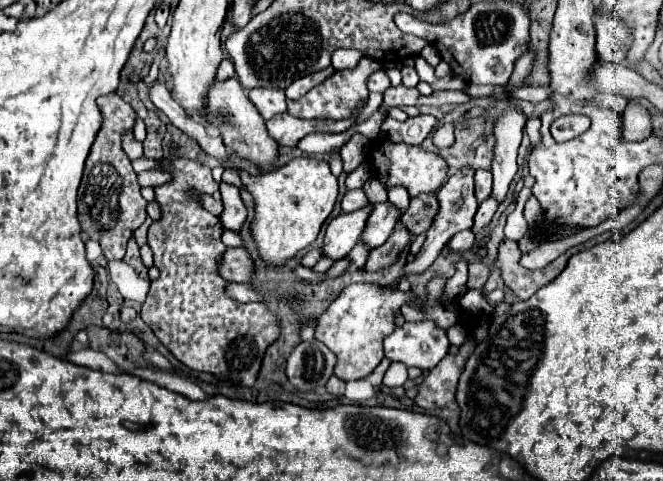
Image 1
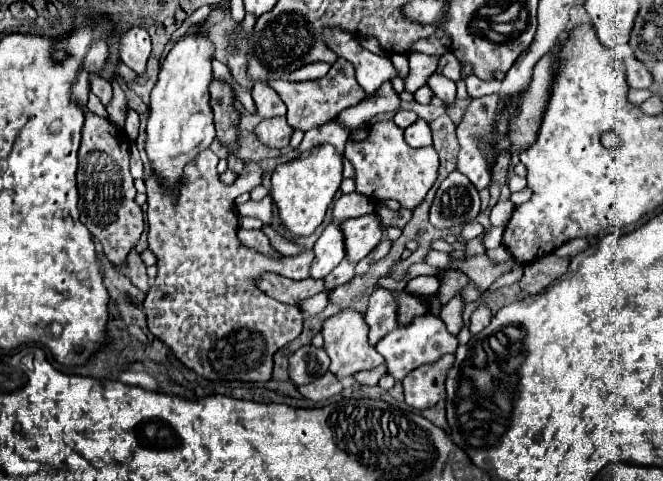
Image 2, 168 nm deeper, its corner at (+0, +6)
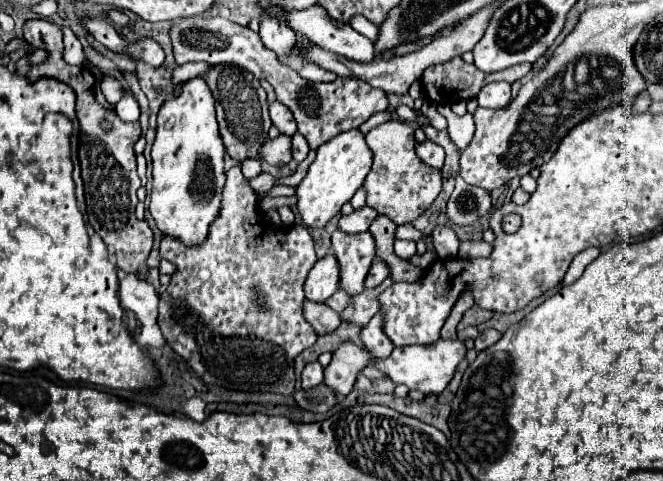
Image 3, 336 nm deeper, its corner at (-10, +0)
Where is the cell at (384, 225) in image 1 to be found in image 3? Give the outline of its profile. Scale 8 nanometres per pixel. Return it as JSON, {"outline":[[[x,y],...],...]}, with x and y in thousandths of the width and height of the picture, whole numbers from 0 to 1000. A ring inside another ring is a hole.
{"outline":[[[507,476],[501,484],[501,522],[513,547],[513,597],[528,613],[549,601],[549,580],[567,534],[567,505],[555,480],[549,484],[519,484]]]}

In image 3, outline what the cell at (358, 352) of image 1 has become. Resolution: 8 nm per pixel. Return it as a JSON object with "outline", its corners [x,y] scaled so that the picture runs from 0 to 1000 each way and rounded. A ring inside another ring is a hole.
{"outline":[[[531,709],[513,713],[504,730],[498,759],[489,767],[489,796],[510,821],[525,821],[537,796],[537,784],[561,759],[555,726],[537,721]]]}

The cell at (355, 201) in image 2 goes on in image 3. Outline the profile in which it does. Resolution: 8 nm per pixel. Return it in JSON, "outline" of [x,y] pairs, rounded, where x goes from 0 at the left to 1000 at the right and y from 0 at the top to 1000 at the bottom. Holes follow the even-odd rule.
{"outline":[[[549,426],[546,435],[537,435],[528,447],[516,447],[510,472],[519,476],[522,484],[546,484],[546,480],[552,480],[561,468],[561,459],[567,455],[567,447],[570,443],[561,430]]]}

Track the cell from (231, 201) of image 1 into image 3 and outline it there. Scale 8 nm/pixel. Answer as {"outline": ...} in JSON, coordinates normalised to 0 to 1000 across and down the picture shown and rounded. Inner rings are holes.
{"outline":[[[395,358],[388,368],[374,372],[374,380],[386,399],[404,399],[415,385],[415,370],[406,360]]]}

